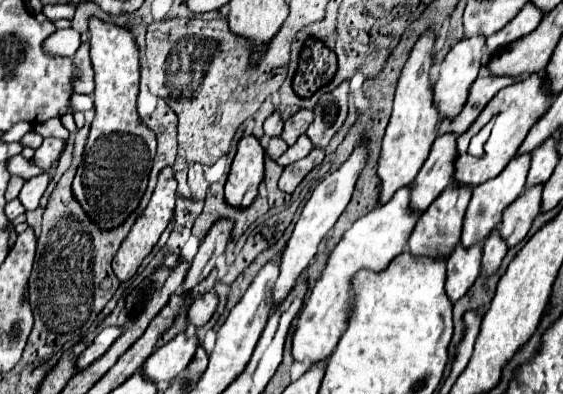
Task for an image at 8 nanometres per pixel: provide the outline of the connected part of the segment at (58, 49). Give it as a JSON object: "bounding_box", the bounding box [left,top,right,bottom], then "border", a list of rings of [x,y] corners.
{"bounding_box":[43,28,81,58],"border":[[[73,28],[65,30],[55,30],[45,42],[43,42],[43,52],[49,56],[63,56],[63,58],[73,58],[77,48],[81,44],[81,36]]]}

